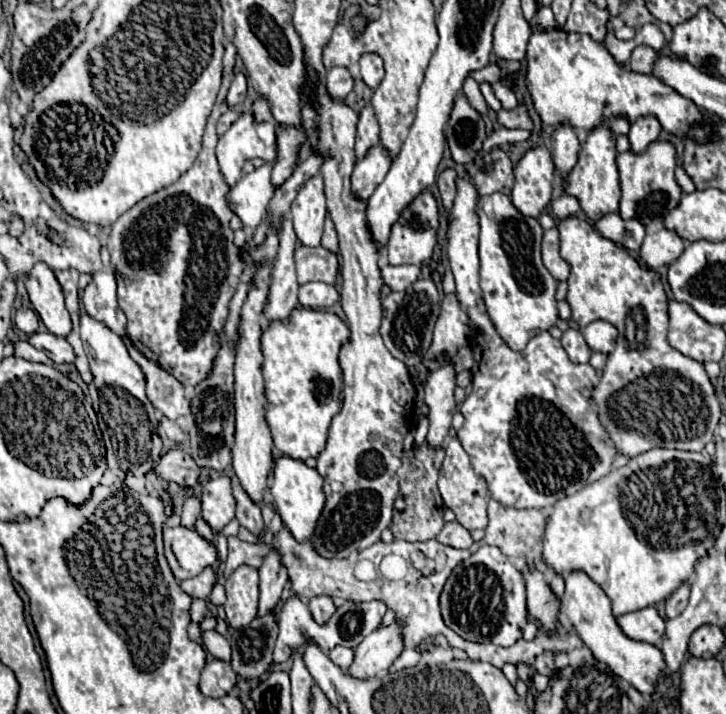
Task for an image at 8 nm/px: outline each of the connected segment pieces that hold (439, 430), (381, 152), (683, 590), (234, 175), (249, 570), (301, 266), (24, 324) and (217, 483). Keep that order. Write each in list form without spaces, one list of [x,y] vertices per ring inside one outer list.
[[[449,361],[441,369],[433,371],[425,385],[425,403],[429,407],[429,433],[427,443],[431,447],[441,447],[443,439],[451,427],[451,417],[457,411],[455,401],[455,365]]]
[[[381,143],[371,147],[365,153],[365,157],[355,165],[355,171],[351,175],[351,185],[357,197],[369,199],[375,187],[379,187],[381,181],[385,179],[391,163],[393,163],[393,157]]]
[[[681,583],[675,593],[671,597],[667,597],[665,605],[667,605],[667,617],[677,617],[685,605],[687,605],[687,599],[689,599],[689,583]]]
[[[241,113],[241,117],[231,125],[231,129],[219,139],[217,145],[217,159],[221,165],[221,173],[229,187],[233,187],[241,179],[243,163],[255,157],[261,157],[267,163],[277,159],[277,123],[275,121],[257,123],[253,113]]]
[[[241,565],[237,567],[225,583],[227,589],[227,623],[237,629],[245,627],[257,617],[257,599],[259,599],[259,575],[255,567]]]
[[[297,247],[295,255],[297,263],[297,281],[299,285],[311,283],[311,281],[323,281],[323,283],[335,283],[337,277],[337,255],[331,251],[325,251],[323,247]]]
[[[19,307],[17,315],[15,315],[15,325],[19,327],[19,331],[23,331],[27,335],[33,335],[37,331],[37,327],[39,327],[39,317],[35,315],[33,309]]]
[[[229,475],[213,477],[205,487],[201,495],[203,505],[203,519],[209,523],[213,531],[221,531],[233,517],[237,501],[233,497],[233,485]]]

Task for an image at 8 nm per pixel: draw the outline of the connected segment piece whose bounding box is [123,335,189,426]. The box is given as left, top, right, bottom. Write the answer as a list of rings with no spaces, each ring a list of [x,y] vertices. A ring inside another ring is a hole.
[[[127,335],[123,337],[123,343],[125,343],[131,359],[145,373],[147,399],[155,407],[158,425],[161,426],[161,420],[164,417],[177,419],[179,415],[189,415],[189,403],[183,397],[183,385],[171,373],[161,369],[155,361],[149,361],[141,351],[137,351]]]

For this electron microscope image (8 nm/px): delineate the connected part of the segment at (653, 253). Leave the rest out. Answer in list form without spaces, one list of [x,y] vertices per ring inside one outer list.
[[[659,229],[655,233],[647,233],[639,253],[651,269],[657,269],[661,265],[671,265],[673,261],[677,261],[683,249],[683,239],[675,231]]]

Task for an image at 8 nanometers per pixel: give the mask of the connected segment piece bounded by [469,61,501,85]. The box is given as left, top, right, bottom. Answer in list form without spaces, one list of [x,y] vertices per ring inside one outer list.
[[[489,63],[489,67],[485,67],[485,71],[473,71],[469,74],[473,79],[477,79],[479,83],[497,83],[499,81],[499,75],[501,75],[501,69],[497,67],[497,63]]]

